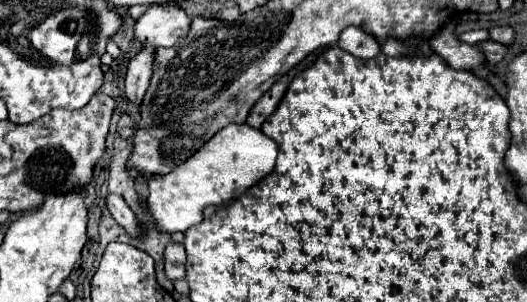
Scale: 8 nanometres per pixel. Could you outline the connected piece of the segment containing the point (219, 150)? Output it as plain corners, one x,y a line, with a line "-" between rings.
231,123
217,131
195,155
167,175
155,175
149,181
149,209
161,231
185,231
201,223
203,209
209,205
223,205
241,197
249,187
269,175
275,167
277,143
261,129
247,123

